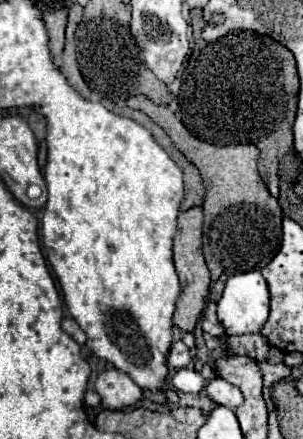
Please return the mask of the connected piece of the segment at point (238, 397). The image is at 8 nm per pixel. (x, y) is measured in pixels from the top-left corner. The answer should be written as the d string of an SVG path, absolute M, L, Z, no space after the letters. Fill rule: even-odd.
M213 379L205 385L205 391L207 391L207 397L215 403L215 405L223 405L223 407L229 407L229 409L235 409L243 403L243 395L241 391L227 383L225 379Z

